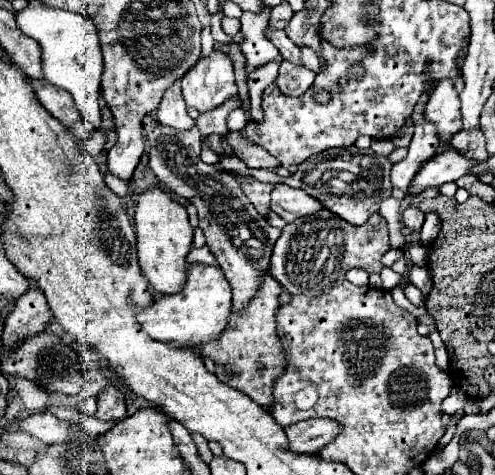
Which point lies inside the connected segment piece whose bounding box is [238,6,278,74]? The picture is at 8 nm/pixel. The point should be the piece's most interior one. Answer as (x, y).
(257, 49)

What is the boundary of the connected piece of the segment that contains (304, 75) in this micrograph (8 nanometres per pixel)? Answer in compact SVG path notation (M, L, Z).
M284 60L280 64L280 72L278 72L278 78L276 78L276 86L286 96L300 96L300 94L304 94L312 86L314 76L316 74L312 70L308 70L306 66L290 64L288 60Z

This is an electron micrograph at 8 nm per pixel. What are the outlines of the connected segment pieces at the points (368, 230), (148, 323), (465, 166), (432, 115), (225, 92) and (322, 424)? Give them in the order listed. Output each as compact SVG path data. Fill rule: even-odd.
M322 208L312 216L298 218L284 226L282 236L278 238L272 252L270 274L290 294L318 296L330 290L330 286L342 284L344 274L350 268L380 272L382 270L380 258L388 250L390 250L388 228L386 228L386 222L380 222L380 216L372 216L370 222L364 226L352 226L346 220L332 214L330 210Z
M190 264L188 282L182 292L172 296L156 296L154 304L138 312L138 320L148 336L176 344L176 348L198 348L200 344L220 338L220 332L228 328L228 316L232 314L232 288L224 272L216 266Z
M448 148L446 152L440 152L432 160L428 160L424 168L420 168L416 180L412 180L412 186L408 188L408 196L418 196L426 188L440 188L446 182L456 182L474 164L476 164L474 160Z
M440 80L436 84L424 116L436 124L442 142L450 142L450 138L460 130L460 98L452 80Z
M216 48L182 78L182 94L186 104L194 106L198 112L214 110L230 98L236 98L238 90L232 60Z
M310 418L284 428L288 436L288 450L296 454L316 454L340 432L340 424L328 418Z

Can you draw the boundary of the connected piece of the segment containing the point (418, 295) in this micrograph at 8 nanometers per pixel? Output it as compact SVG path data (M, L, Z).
M406 280L402 286L404 286L404 294L408 296L408 300L410 300L414 306L424 306L424 300L426 300L424 294L422 294L410 280Z

